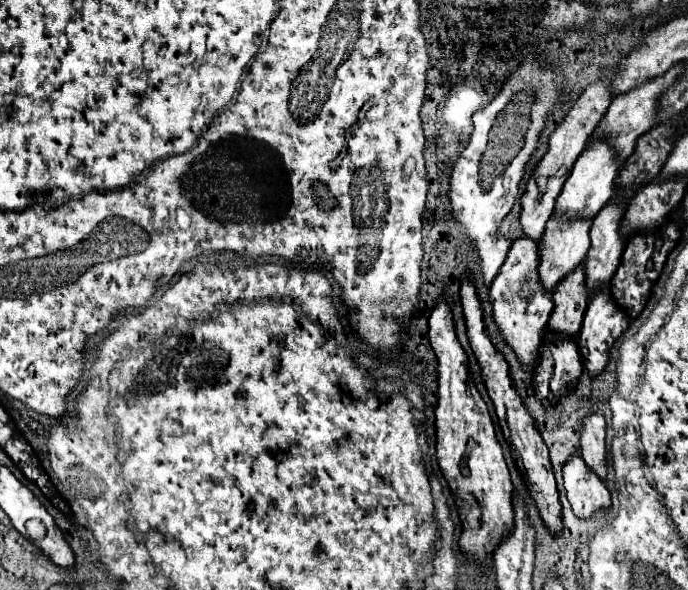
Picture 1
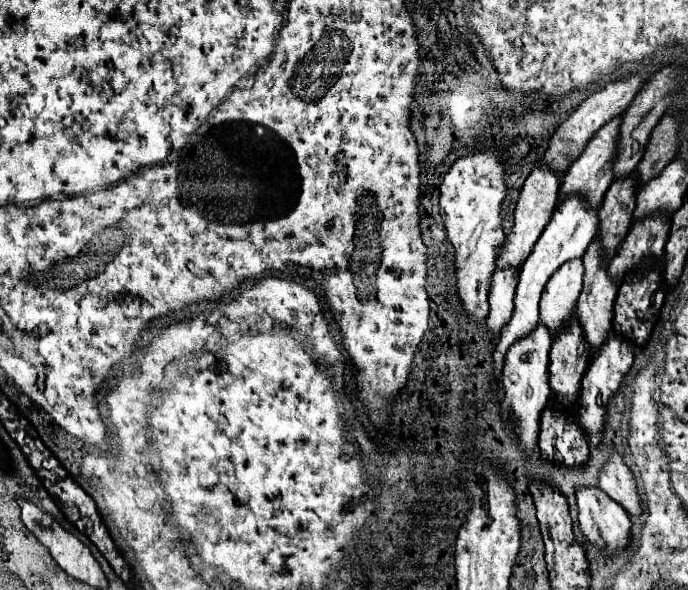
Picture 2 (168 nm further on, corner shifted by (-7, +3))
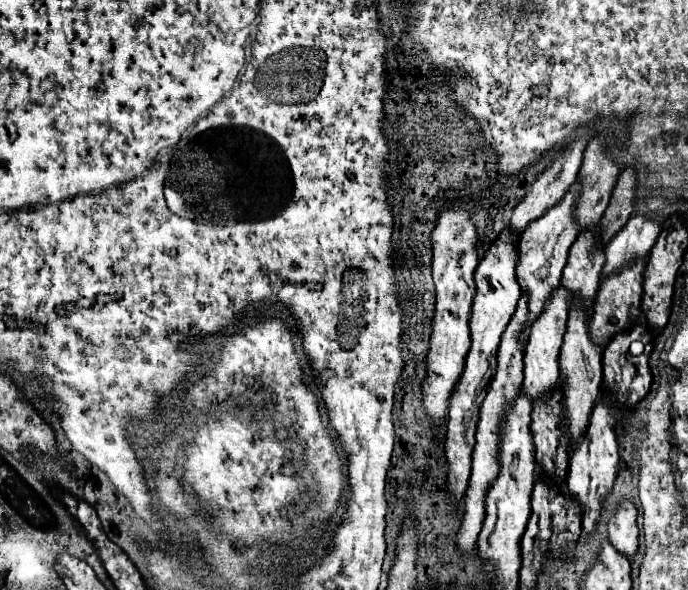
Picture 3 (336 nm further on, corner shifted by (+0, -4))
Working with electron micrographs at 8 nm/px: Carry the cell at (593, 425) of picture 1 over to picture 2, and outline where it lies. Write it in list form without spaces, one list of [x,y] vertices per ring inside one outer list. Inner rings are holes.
[[[619,453],[609,455],[599,471],[599,487],[613,497],[629,515],[639,515],[641,505],[635,493],[635,479]]]

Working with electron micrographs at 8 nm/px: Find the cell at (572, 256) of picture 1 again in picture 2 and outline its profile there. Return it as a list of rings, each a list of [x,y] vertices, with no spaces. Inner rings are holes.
[[[569,259],[565,261],[547,281],[541,295],[541,321],[549,327],[551,333],[559,331],[567,319],[575,315],[577,295],[583,285],[583,261]]]

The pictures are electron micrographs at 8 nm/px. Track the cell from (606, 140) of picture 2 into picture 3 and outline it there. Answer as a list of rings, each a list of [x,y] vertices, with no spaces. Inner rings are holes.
[[[576,184],[572,186],[572,190],[568,190],[566,200],[562,200],[560,204],[550,208],[548,214],[544,214],[542,218],[534,220],[526,228],[526,232],[522,234],[522,238],[518,242],[516,278],[518,278],[522,292],[528,296],[528,320],[520,332],[520,340],[524,344],[528,342],[532,322],[542,314],[542,310],[544,310],[546,302],[552,298],[554,290],[560,288],[560,278],[562,278],[562,270],[568,260],[568,250],[578,236],[578,224],[574,222],[574,190],[578,190]]]

